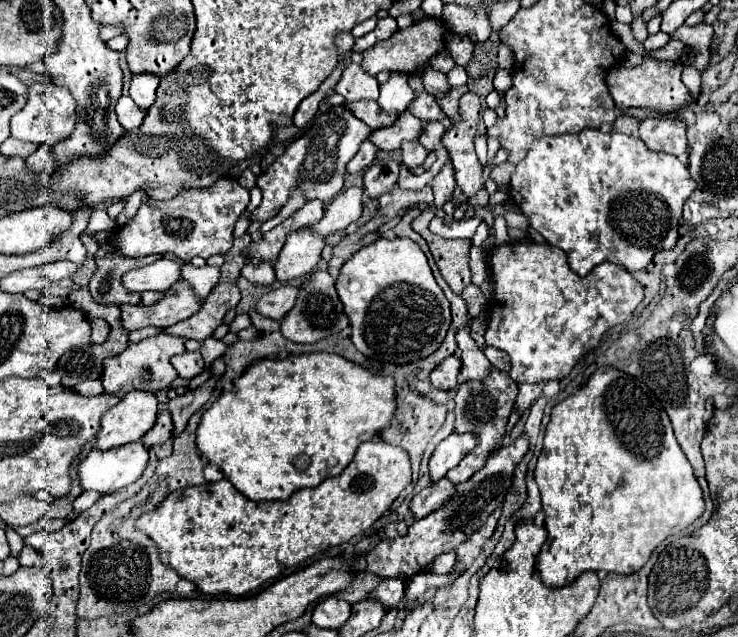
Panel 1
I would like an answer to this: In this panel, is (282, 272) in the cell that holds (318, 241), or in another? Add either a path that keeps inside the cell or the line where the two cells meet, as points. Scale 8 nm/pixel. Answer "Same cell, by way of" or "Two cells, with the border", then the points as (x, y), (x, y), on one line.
Same cell, by way of (288, 259)

